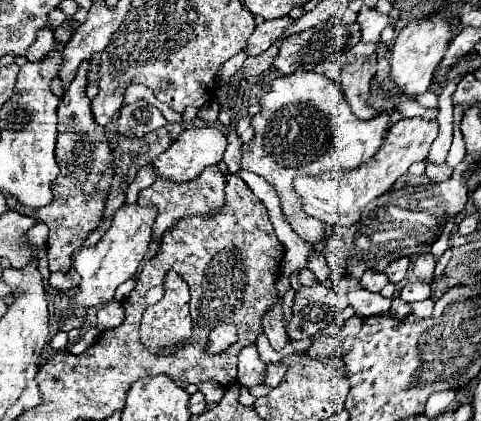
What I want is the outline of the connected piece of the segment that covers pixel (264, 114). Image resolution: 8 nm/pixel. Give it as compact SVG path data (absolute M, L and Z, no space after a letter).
M313 71L279 77L273 81L271 91L261 97L263 109L253 119L253 139L243 145L241 169L267 179L275 187L281 199L283 215L287 217L293 231L307 243L323 241L323 223L305 215L301 197L295 193L295 177L329 171L335 177L369 161L385 141L387 129L391 127L389 119L397 111L391 93L385 89L379 89L377 93L371 91L369 103L381 113L371 121L361 121L353 115L339 85Z

